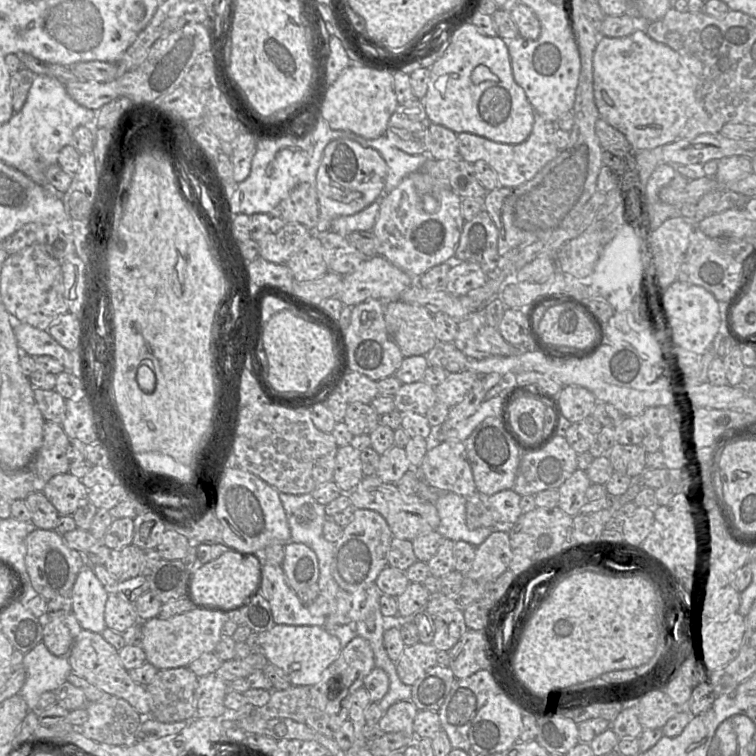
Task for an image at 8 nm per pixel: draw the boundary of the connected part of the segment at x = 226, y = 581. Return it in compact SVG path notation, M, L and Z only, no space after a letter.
M226 552L210 562L198 565L192 582L194 601L200 605L215 606L225 610L235 610L244 606L258 592L261 582L260 570L256 565L251 564L251 562L253 562L253 559L245 563L239 555Z

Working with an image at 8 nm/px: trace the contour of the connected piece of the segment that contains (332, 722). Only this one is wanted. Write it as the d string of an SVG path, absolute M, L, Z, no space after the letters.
M355 637L342 648L338 658L323 672L318 683L272 690L268 703L254 709L253 715L289 718L306 723L327 737L334 737L342 724L349 719L352 695L364 686L365 678L374 667L374 654L369 642L365 638Z

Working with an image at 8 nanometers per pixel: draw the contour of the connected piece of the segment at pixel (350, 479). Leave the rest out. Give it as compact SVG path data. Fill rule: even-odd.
M351 444L337 450L333 481L342 493L351 492L364 477L360 452Z

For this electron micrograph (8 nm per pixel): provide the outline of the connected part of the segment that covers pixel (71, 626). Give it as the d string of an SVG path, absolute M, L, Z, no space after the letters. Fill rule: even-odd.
M55 612L37 618L42 627L42 642L51 654L67 657L81 632L81 627L72 612Z

